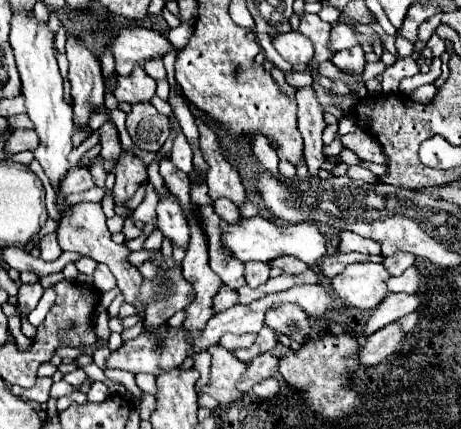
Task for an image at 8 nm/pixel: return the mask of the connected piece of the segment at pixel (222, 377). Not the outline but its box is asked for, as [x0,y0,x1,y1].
[203,346,247,404]

